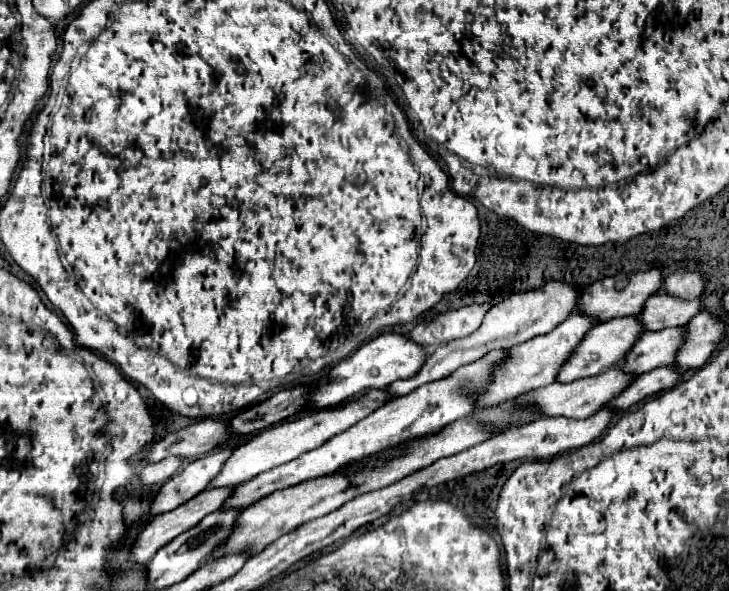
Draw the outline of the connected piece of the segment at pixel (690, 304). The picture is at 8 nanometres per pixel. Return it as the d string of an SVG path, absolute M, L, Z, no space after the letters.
M658 292L648 298L640 312L640 320L644 322L644 330L662 330L686 324L702 310L704 296L698 296L696 300L676 300L676 296L664 296L664 292Z

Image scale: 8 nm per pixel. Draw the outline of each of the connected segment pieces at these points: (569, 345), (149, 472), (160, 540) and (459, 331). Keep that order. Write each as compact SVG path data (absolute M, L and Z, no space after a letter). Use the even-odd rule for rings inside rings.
M574 312L552 332L510 348L508 360L504 360L500 370L494 372L494 382L488 386L488 390L484 394L478 396L476 406L494 406L494 404L504 402L504 398L512 400L524 392L530 392L530 390L556 382L556 372L560 370L560 364L564 364L564 360L568 358L568 352L572 352L572 348L576 348L576 344L580 340L584 340L584 332L588 332L594 326L596 326L596 320L592 320L590 316L584 316L584 314L576 316L576 312Z
M172 456L168 460L162 460L160 464L148 464L142 474L140 474L140 482L142 486L152 486L152 484L160 484L160 482L166 482L170 480L182 466L184 460Z
M210 488L210 490L204 490L204 492L196 494L196 496L190 498L186 504L174 508L172 512L164 512L164 514L160 514L160 516L156 516L156 518L146 526L146 530L138 536L138 540L136 540L136 544L134 544L134 560L140 562L140 564L146 564L146 562L158 552L158 548L162 548L164 544L168 544L172 538L176 538L178 534L186 532L188 528L196 526L206 514L216 512L218 508L222 508L224 500L228 500L228 496L232 496L232 492L234 492L234 488Z
M470 304L434 318L420 318L408 336L424 348L434 348L440 342L464 338L480 328L480 320L484 320L484 312L488 312L488 308L492 308L492 304Z

